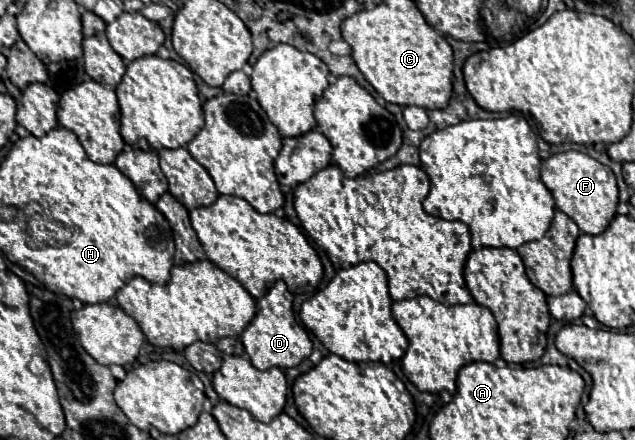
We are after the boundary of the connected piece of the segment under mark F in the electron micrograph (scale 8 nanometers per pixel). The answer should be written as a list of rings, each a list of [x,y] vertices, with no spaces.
[[[575,150],[553,154],[541,162],[541,180],[553,194],[555,206],[561,212],[565,212],[571,220],[575,220],[581,232],[591,236],[601,234],[613,220],[615,208],[619,202],[615,176],[611,168],[599,164],[591,156],[583,152],[575,152]]]

